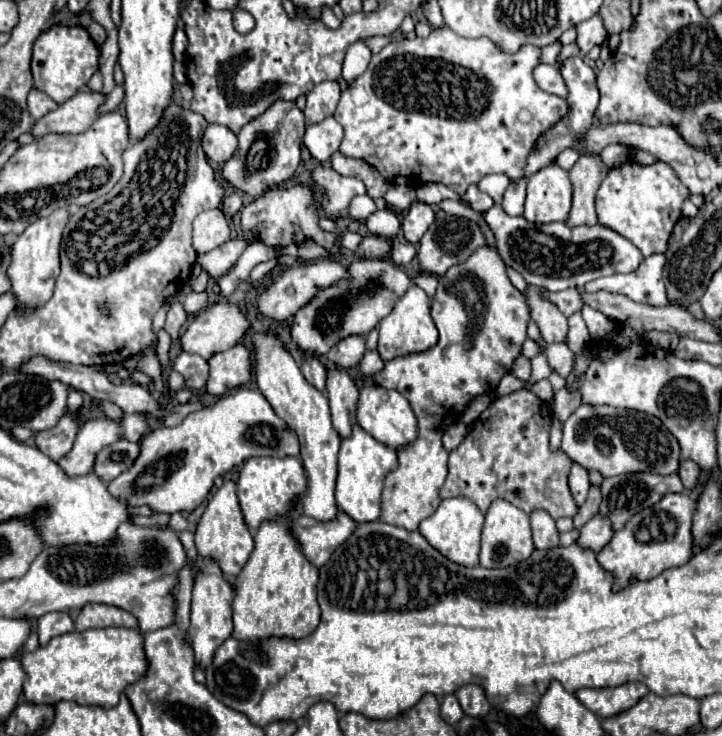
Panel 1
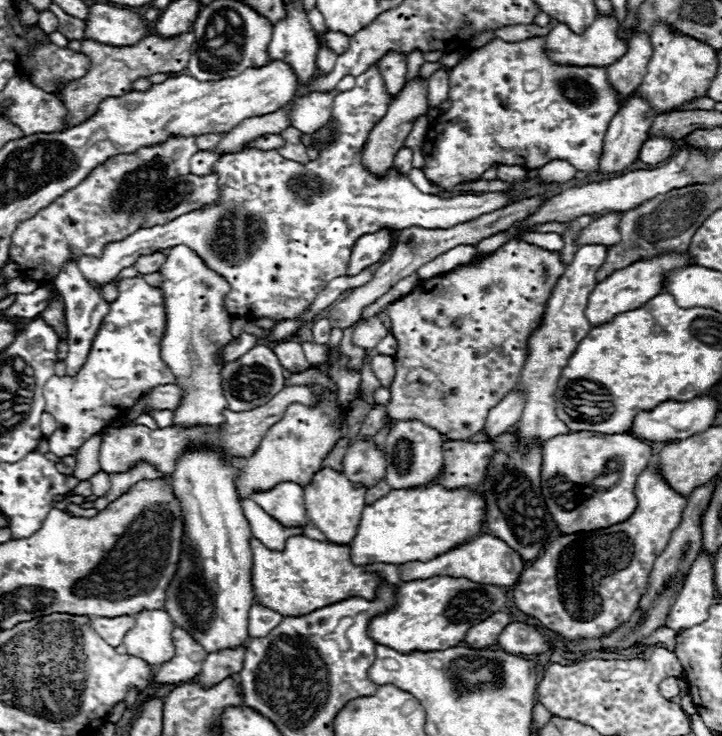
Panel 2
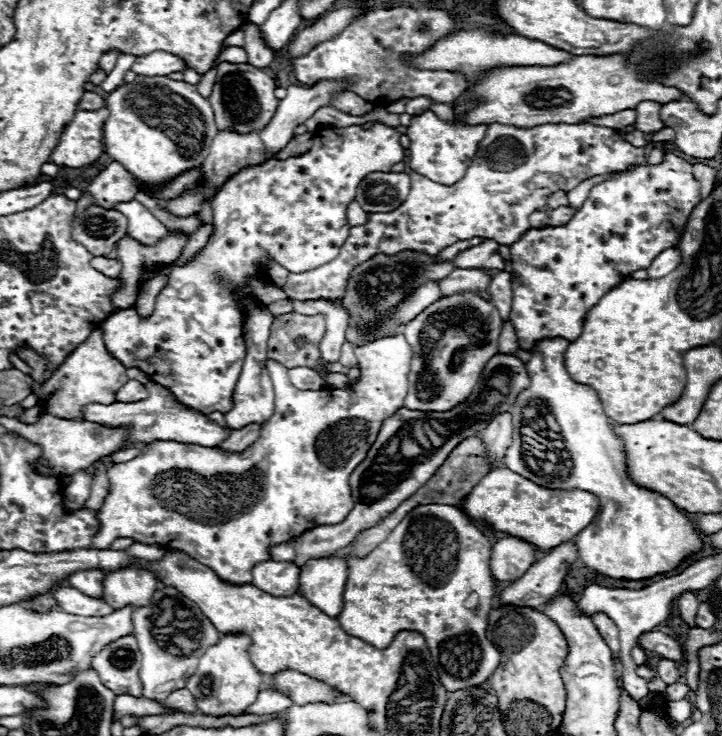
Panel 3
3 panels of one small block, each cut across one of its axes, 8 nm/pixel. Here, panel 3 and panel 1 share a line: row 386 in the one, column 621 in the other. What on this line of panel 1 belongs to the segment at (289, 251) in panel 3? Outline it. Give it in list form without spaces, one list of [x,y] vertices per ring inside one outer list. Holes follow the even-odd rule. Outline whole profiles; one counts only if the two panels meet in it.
[[[628,160],[620,168],[612,168],[600,184],[596,194],[598,222],[628,238],[644,256],[656,252],[664,254],[670,232],[682,218],[682,202],[688,194],[688,188],[680,184],[676,172],[668,164],[656,162],[652,166],[640,166],[638,162]]]

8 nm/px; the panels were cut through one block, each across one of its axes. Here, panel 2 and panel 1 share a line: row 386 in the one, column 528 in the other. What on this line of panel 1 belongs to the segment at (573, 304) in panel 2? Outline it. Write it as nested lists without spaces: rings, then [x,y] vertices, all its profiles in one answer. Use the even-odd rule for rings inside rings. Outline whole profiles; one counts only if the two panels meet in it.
[[[494,500],[486,512],[482,526],[482,546],[480,546],[480,566],[482,568],[506,568],[526,560],[534,550],[532,530],[528,514],[506,500]]]

